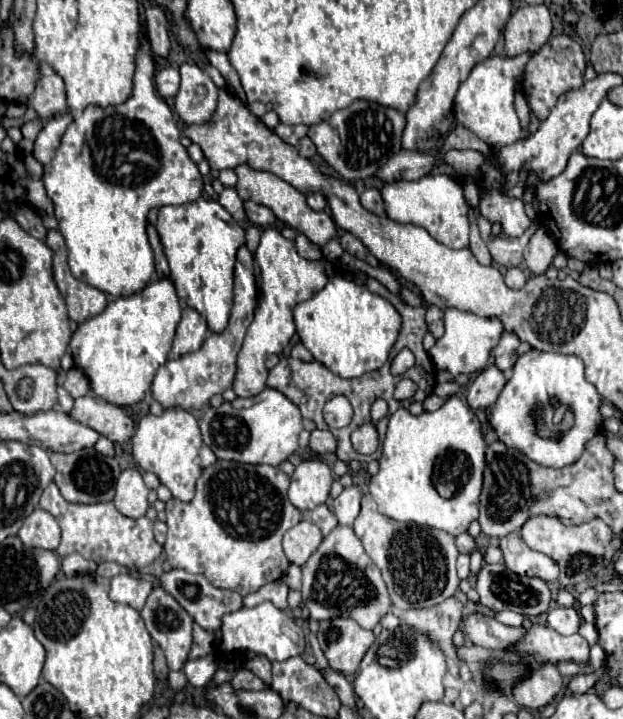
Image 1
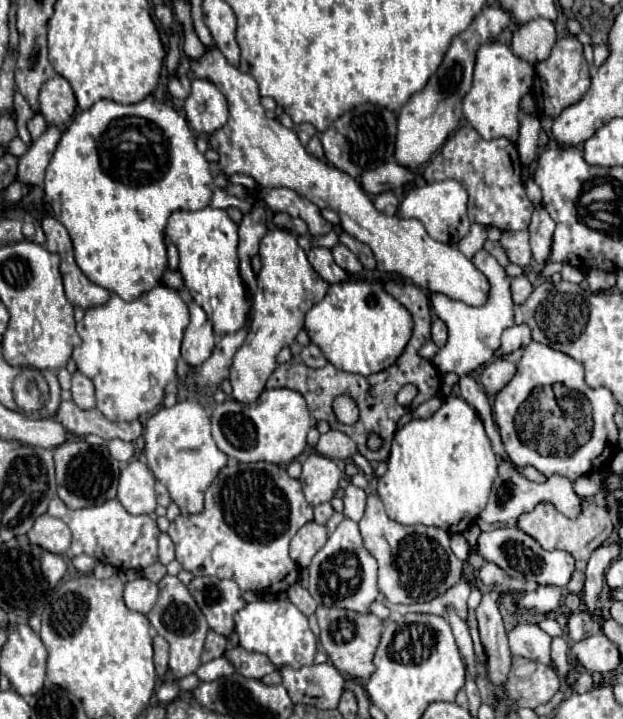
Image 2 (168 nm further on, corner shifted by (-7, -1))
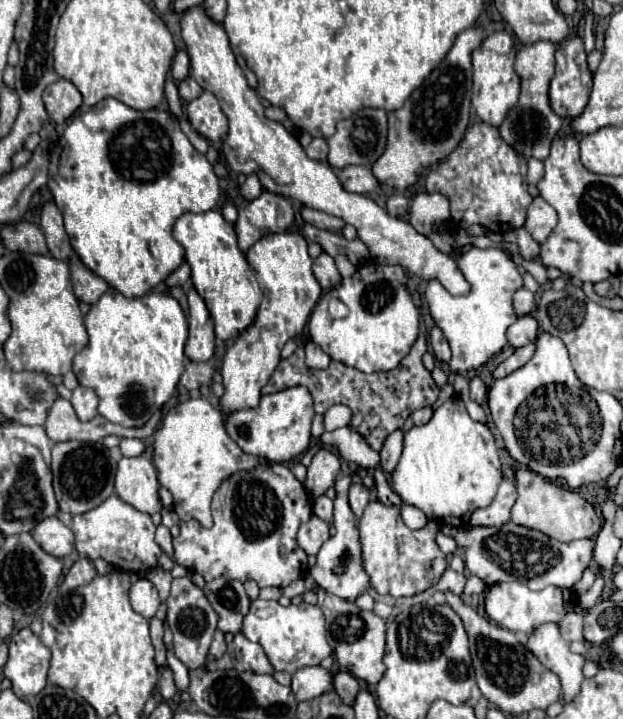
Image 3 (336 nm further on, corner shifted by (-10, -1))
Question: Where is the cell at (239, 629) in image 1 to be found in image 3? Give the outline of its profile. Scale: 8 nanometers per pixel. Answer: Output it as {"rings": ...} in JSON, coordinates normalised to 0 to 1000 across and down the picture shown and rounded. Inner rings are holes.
{"rings":[[[408,834],[401,843],[398,857],[392,860],[392,871],[388,871],[388,882],[404,890],[414,893],[437,929],[443,929],[443,935],[465,935],[472,937],[475,932],[488,929],[488,926],[507,926],[514,924],[520,915],[526,915],[533,910],[530,896],[523,893],[523,871],[520,871],[520,854],[510,843],[504,840],[465,840],[465,843],[449,843],[440,834]]]}

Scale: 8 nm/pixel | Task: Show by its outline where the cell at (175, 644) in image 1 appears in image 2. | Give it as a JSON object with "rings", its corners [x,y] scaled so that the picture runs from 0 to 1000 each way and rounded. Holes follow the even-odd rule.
{"rings":[[[265,801],[255,809],[255,834],[249,837],[236,860],[242,871],[252,876],[252,882],[271,893],[271,929],[278,940],[287,946],[316,935],[316,929],[323,926],[323,904],[326,904],[326,893],[335,871],[319,843],[313,840],[310,829],[303,826],[300,815],[284,801]]]}

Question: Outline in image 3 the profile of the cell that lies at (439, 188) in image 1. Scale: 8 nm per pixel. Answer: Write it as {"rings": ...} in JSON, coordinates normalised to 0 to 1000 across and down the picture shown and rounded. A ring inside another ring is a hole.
{"rings":[[[703,267],[671,270],[658,287],[658,312],[674,325],[690,325],[697,309],[722,309],[719,275]]]}

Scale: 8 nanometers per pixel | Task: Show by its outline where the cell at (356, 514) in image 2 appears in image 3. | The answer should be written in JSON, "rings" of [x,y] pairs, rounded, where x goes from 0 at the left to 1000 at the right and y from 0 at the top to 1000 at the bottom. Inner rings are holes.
{"rings":[[[565,673],[562,676],[562,707],[571,715],[571,720],[581,718],[591,695],[594,695],[594,684],[584,673]]]}

